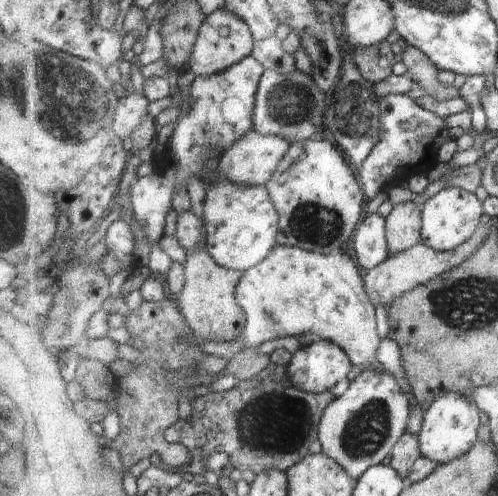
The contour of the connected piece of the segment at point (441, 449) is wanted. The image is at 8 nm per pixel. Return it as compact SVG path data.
M459 392L442 395L424 414L422 432L419 434L421 453L440 464L448 464L467 455L478 443L478 430L482 426L482 409L474 397Z

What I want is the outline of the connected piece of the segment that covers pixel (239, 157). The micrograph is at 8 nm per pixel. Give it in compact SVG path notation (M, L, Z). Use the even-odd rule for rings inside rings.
M252 129L222 154L219 175L232 182L267 185L291 148L291 142L284 137L266 136L264 133Z

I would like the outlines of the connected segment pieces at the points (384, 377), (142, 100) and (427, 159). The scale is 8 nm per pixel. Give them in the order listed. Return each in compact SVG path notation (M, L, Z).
M373 368L366 369L364 372L360 372L351 382L349 389L338 397L324 413L319 434L322 452L337 460L350 476L359 479L370 468L382 464L388 456L393 454L395 446L405 435L404 430L408 432L410 416L412 416L410 400L398 384L398 380L385 369L381 372Z
M139 93L125 94L121 98L119 111L116 113L116 134L122 140L132 136L134 130L138 130L146 116L151 114L152 101L145 95Z
M391 94L380 101L381 137L368 160L359 168L364 190L369 201L392 186L401 186L416 175L430 172L439 162L436 160L442 144L452 139L446 118L425 109L410 94Z

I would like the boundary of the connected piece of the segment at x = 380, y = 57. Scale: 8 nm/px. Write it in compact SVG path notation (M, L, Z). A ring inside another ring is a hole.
M384 39L384 42L380 42L376 47L358 48L354 61L360 67L363 75L376 84L392 75L384 59L389 53L392 54L391 44Z

